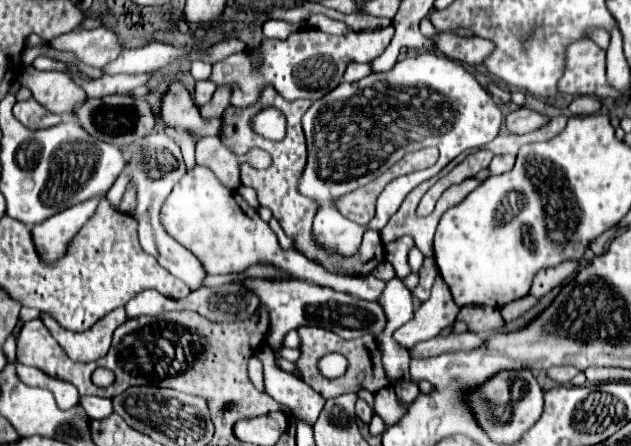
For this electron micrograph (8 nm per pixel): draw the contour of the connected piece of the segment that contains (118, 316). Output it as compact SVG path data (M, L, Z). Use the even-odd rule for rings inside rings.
M116 309L110 311L104 319L100 319L98 323L94 323L88 331L84 333L72 333L64 327L58 325L56 319L52 319L50 315L42 315L40 317L44 321L44 325L50 329L52 337L60 343L60 347L64 349L64 353L72 359L72 361L96 361L100 357L104 357L110 349L110 341L112 341L112 333L118 325L122 325L126 321L126 311L124 309Z

